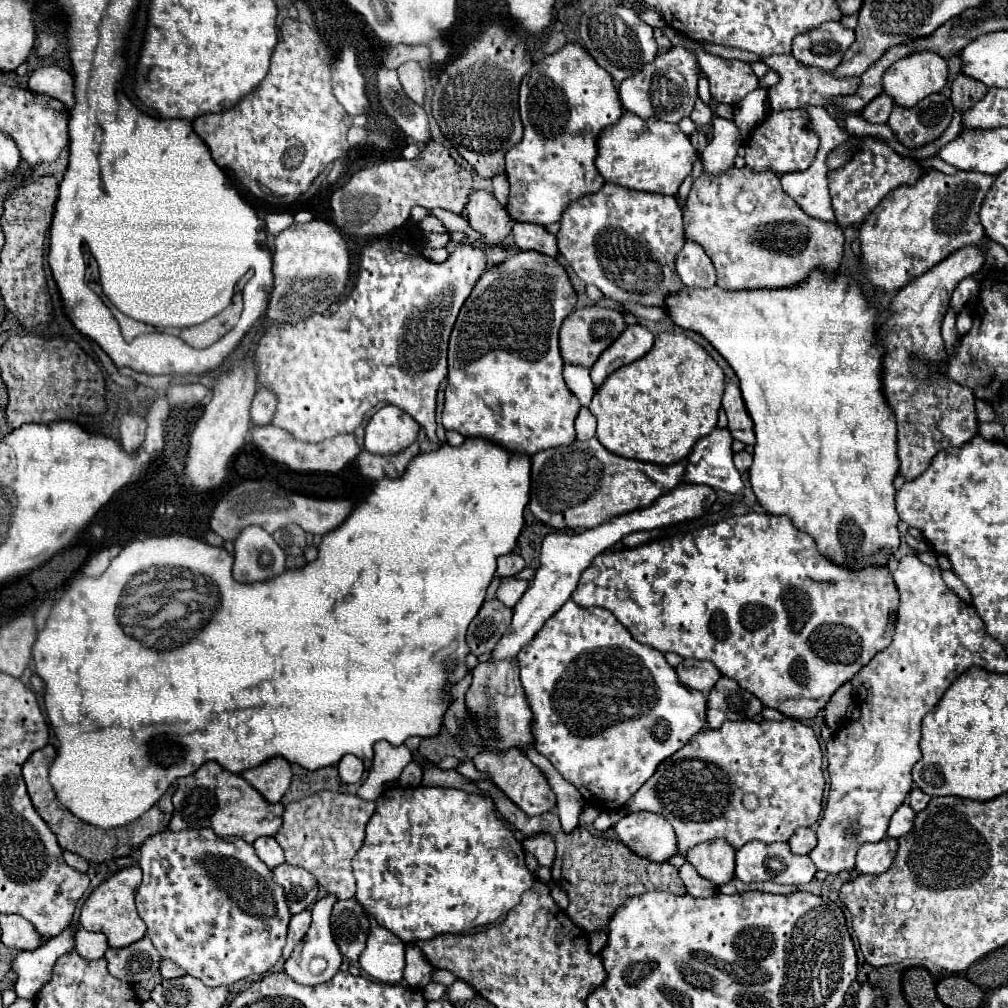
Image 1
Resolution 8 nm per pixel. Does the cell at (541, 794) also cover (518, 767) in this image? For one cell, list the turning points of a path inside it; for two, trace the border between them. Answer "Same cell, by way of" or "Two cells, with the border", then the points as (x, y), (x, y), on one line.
Same cell, by way of (543, 786), (524, 764)

